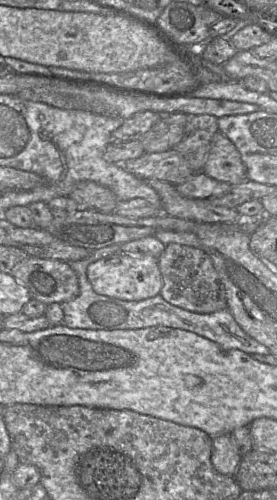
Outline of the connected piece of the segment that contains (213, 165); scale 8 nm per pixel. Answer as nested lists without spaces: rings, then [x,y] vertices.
[[[220,131],[211,142],[202,172],[212,179],[228,184],[247,180],[246,167],[235,145]]]

